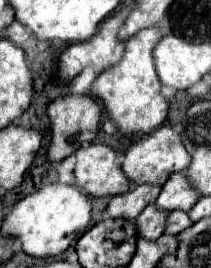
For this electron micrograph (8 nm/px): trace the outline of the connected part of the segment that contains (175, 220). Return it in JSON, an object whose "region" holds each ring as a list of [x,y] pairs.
{"region":[[[171,211],[171,217],[167,219],[167,233],[181,233],[181,231],[185,231],[185,229],[189,229],[193,225],[193,221],[189,219],[189,215],[185,213],[185,211]]]}

